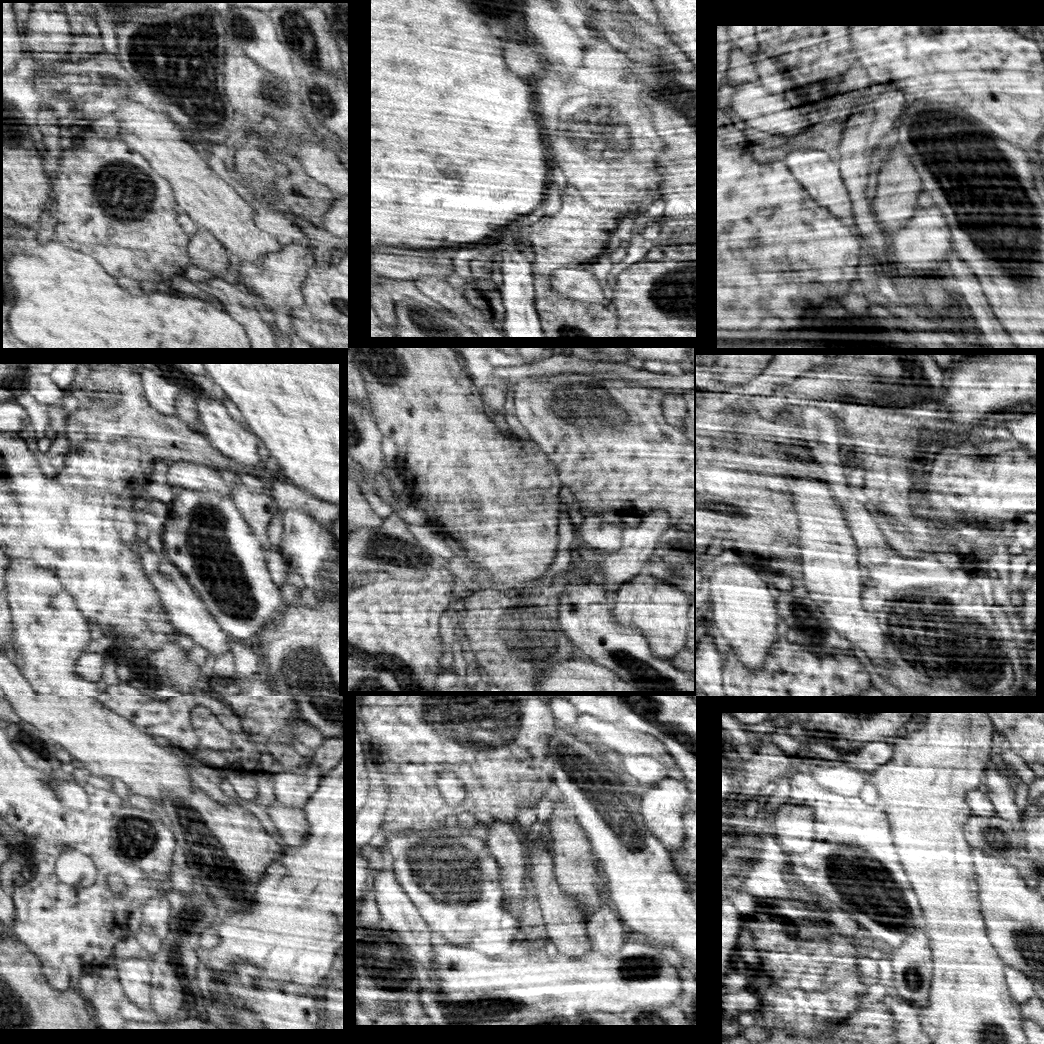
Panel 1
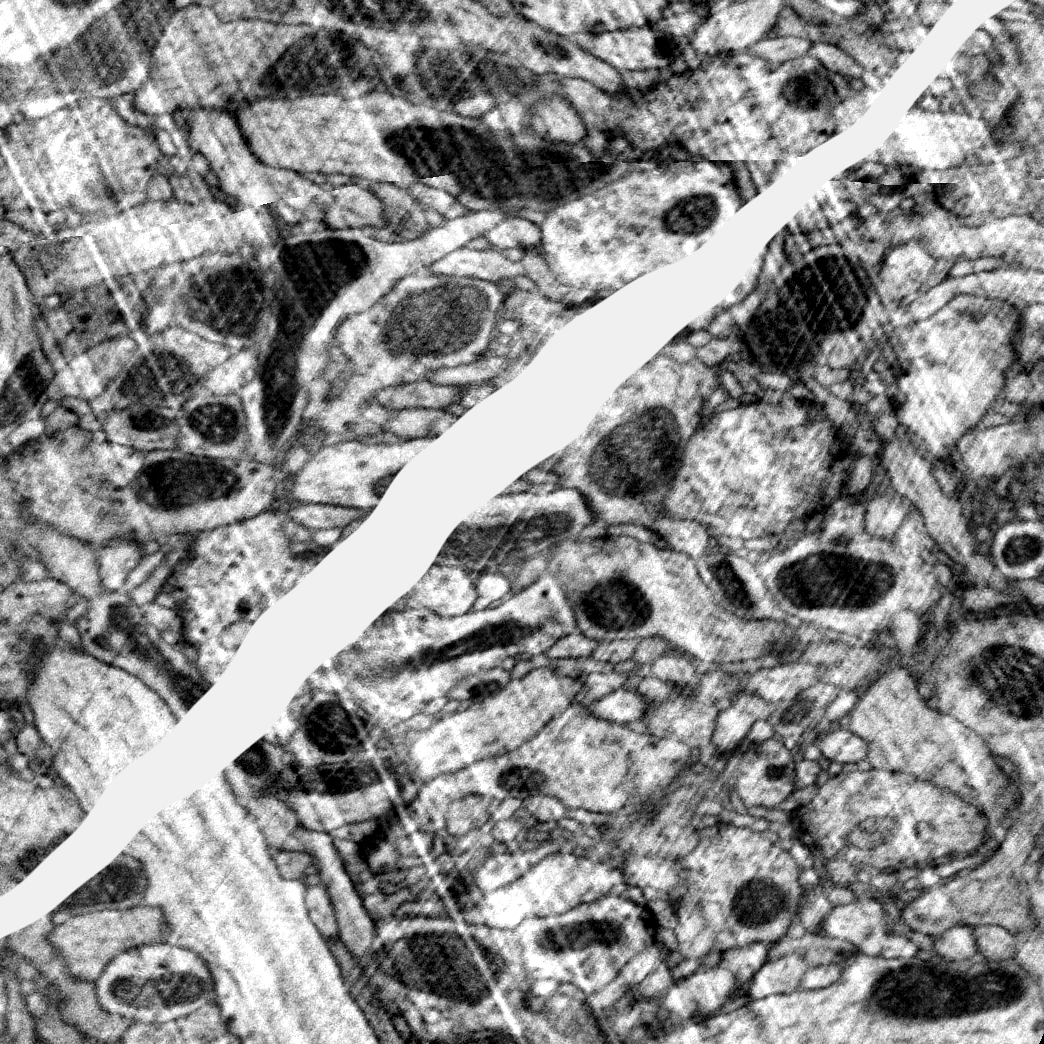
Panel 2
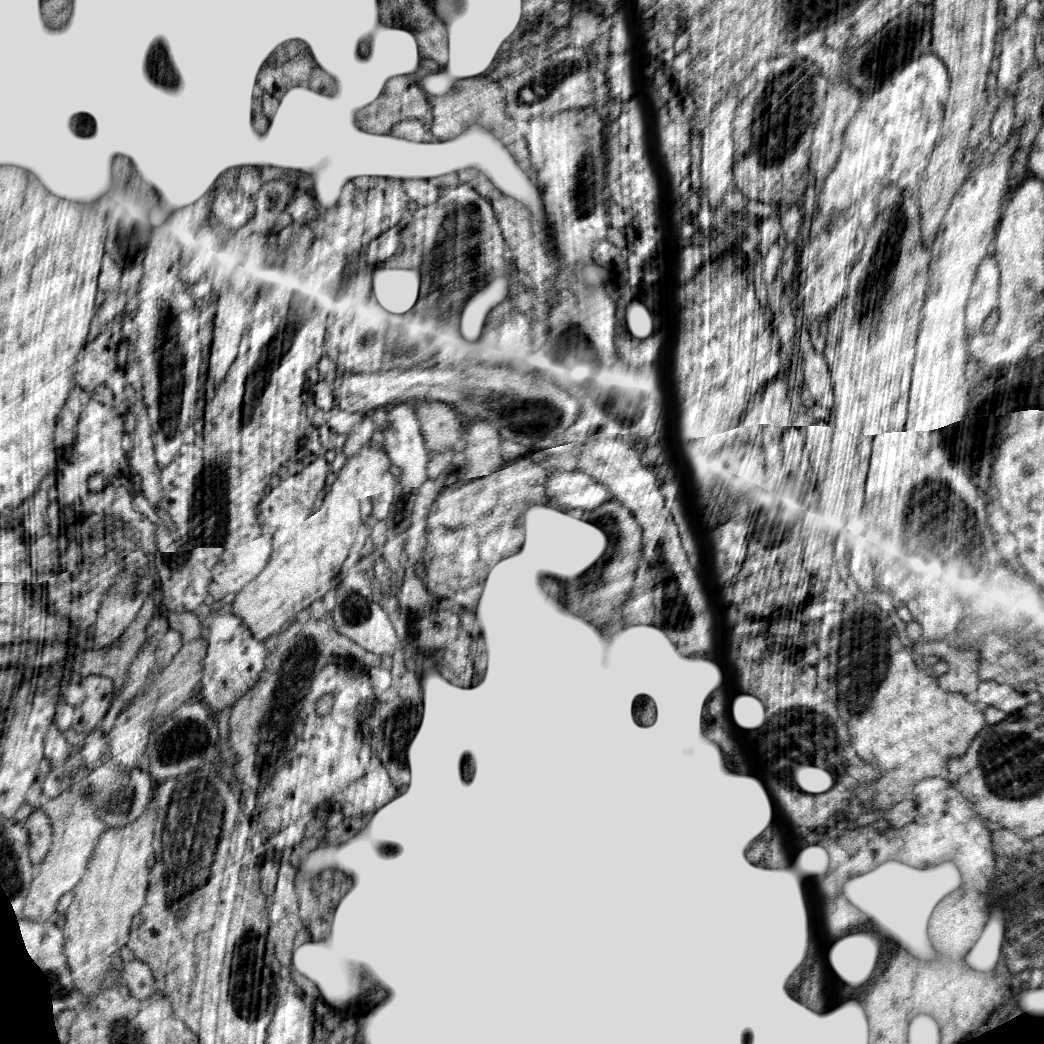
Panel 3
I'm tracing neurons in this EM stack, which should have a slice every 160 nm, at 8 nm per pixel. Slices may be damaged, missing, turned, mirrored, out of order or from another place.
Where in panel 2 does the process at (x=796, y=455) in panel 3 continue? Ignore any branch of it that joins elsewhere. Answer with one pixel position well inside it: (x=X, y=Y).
(x=514, y=231)

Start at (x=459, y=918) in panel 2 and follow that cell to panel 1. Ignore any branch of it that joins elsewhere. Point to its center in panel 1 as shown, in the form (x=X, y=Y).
(x=185, y=610)

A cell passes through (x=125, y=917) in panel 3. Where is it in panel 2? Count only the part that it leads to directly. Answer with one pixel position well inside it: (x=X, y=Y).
(x=86, y=942)

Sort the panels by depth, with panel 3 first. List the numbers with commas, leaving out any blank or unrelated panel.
3, 1, 2

